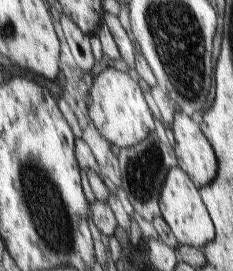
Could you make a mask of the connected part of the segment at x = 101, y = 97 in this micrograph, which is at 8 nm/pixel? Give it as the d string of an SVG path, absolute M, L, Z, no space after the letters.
M115 67L107 68L94 77L86 106L101 137L109 146L114 144L119 149L129 149L141 143L155 129L157 123L147 106L139 82L130 73L120 72Z

